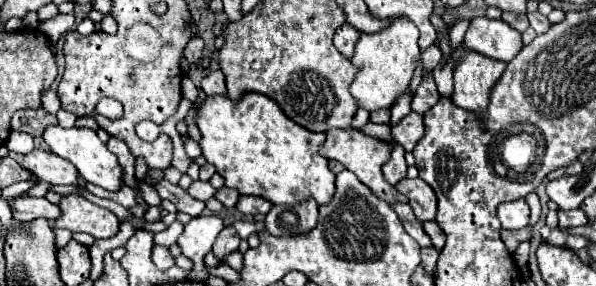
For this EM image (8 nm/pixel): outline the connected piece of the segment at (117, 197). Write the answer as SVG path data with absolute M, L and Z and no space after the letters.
M87 183L85 189L91 191L93 195L97 195L97 197L103 197L103 199L111 199L111 201L115 201L115 203L123 205L125 209L131 209L131 207L137 205L137 201L135 201L135 191L133 191L131 187L127 187L127 185L121 187L119 191L105 191L105 189L101 189L101 187L95 187L93 183Z

